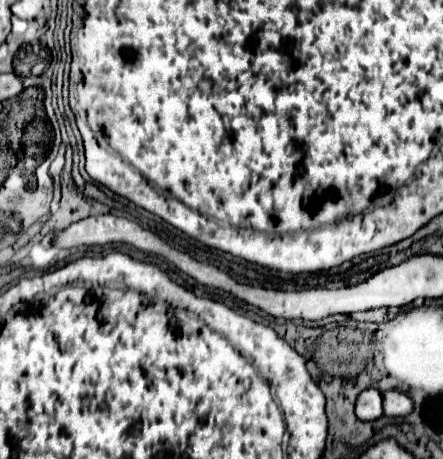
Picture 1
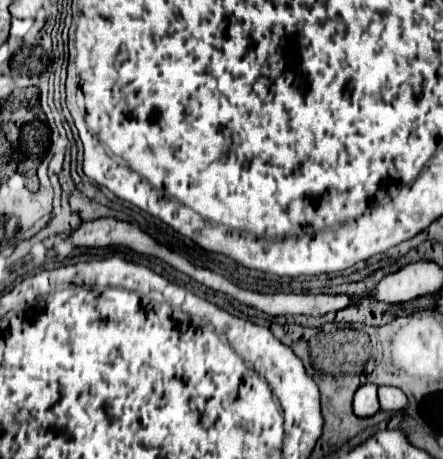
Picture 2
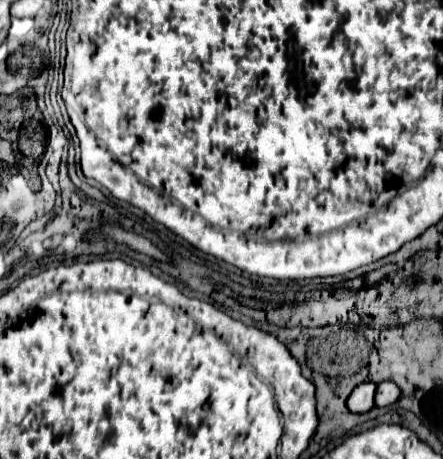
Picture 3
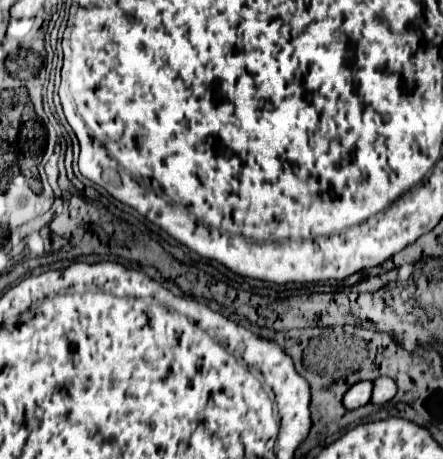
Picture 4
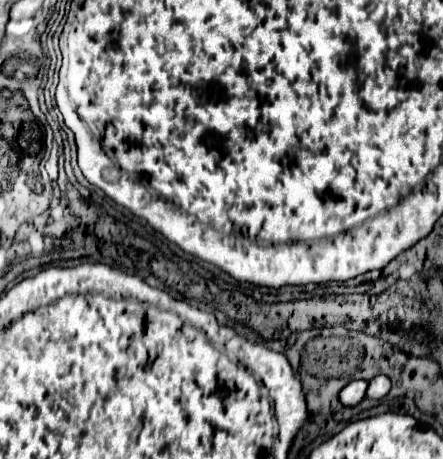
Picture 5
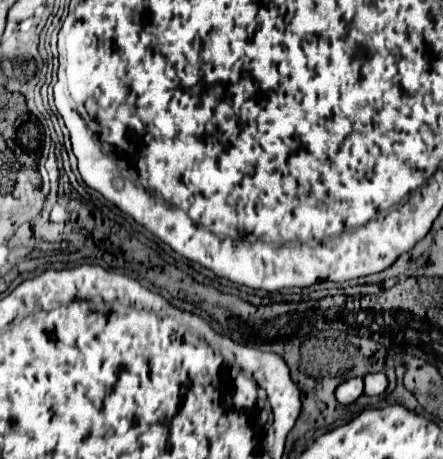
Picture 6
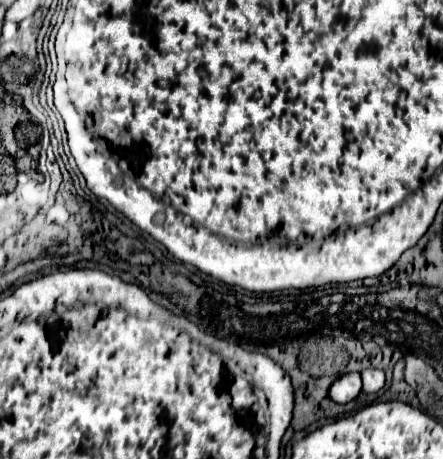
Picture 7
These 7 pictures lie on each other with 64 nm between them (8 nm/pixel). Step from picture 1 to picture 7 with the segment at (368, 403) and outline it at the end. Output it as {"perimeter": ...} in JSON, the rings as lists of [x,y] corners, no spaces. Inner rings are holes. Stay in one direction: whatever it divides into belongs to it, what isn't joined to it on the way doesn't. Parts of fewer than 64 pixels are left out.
{"perimeter":[[[350,372],[340,376],[330,388],[328,388],[328,396],[330,400],[338,402],[338,404],[346,404],[350,400],[354,400],[362,390],[362,382],[360,382],[360,374],[358,372]]]}

